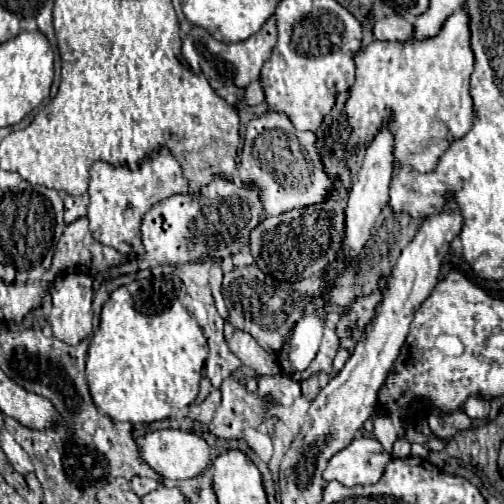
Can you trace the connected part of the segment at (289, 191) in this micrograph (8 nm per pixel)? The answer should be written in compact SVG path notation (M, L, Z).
M268 111L248 123L238 173L242 181L254 183L260 189L260 197L268 215L324 201L328 189L332 189L332 181L328 181L324 169L320 169L316 135L312 131L296 131L284 113Z

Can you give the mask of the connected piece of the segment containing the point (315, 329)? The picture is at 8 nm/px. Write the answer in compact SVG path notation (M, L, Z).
M322 295L320 299L314 299L302 319L294 325L294 333L292 333L292 353L290 353L290 365L292 365L292 373L306 369L312 361L312 357L316 357L318 347L320 347L320 337L322 337L322 319L318 315L318 307L326 301L326 297Z

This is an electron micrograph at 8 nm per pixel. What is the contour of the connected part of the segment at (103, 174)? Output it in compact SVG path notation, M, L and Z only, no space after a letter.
M156 153L142 169L130 171L128 167L114 167L104 161L96 161L90 169L90 189L88 189L88 221L90 231L96 241L102 245L110 245L120 251L124 257L134 257L144 253L140 221L144 213L160 199L176 195L176 193L192 193L188 181L184 181L182 169L178 161L168 153Z

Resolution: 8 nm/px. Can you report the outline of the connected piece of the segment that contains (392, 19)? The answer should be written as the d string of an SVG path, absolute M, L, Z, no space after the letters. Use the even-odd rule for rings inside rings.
M398 13L386 15L374 25L374 37L380 41L404 41L408 33L412 33L412 23L408 23Z

